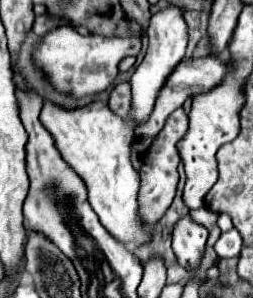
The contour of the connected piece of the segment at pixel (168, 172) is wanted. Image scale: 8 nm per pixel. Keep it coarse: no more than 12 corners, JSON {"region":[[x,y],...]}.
{"region":[[177,108],[145,138],[137,172],[139,218],[159,220],[179,182],[177,140],[187,114]]}

